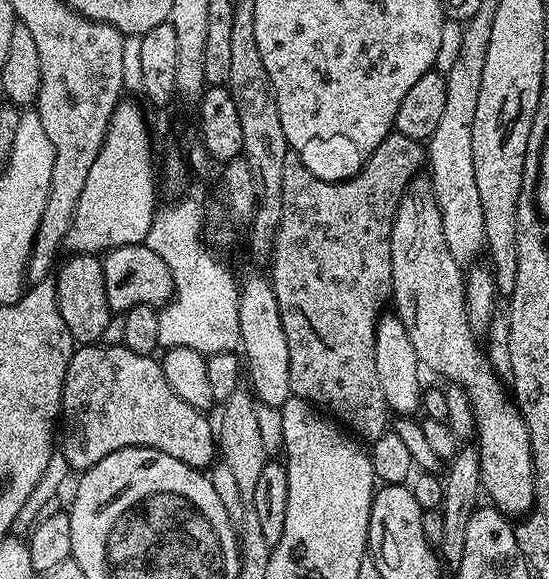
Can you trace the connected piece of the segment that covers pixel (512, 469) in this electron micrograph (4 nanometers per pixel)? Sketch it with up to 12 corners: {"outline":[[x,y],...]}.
{"outline":[[418,176],[391,228],[391,302],[418,363],[471,402],[481,488],[533,509],[529,429],[467,320]]}

